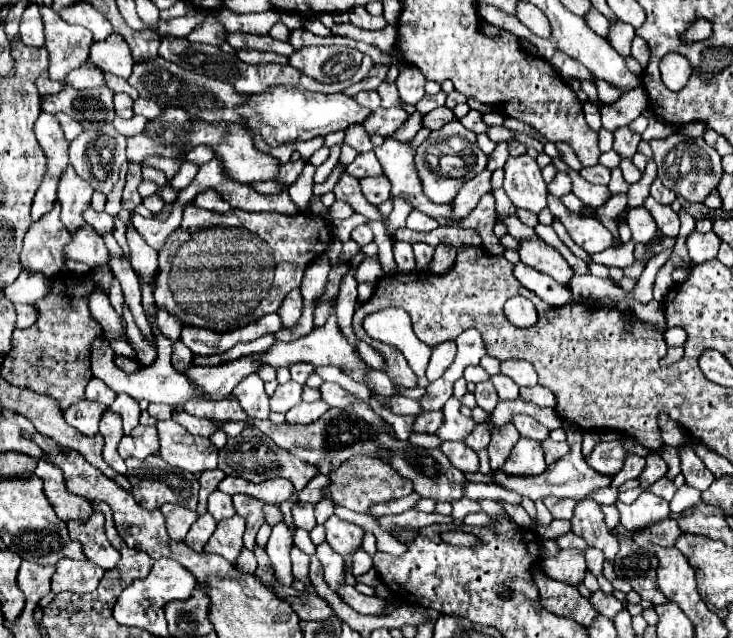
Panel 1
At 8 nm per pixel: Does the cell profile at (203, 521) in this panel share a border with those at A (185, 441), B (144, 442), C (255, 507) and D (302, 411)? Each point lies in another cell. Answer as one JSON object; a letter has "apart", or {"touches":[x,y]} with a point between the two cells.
{"A":"apart","B":"apart","C":"apart","D":"apart"}

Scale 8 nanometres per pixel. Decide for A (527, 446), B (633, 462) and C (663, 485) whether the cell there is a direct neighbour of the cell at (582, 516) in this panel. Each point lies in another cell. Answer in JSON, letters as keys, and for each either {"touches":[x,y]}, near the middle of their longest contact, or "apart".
{"A":"apart","B":"apart","C":"apart"}

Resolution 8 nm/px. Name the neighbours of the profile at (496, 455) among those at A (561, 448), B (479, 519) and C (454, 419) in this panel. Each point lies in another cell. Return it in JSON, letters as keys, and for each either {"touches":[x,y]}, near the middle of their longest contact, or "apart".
{"A":"apart","B":"apart","C":"apart"}

